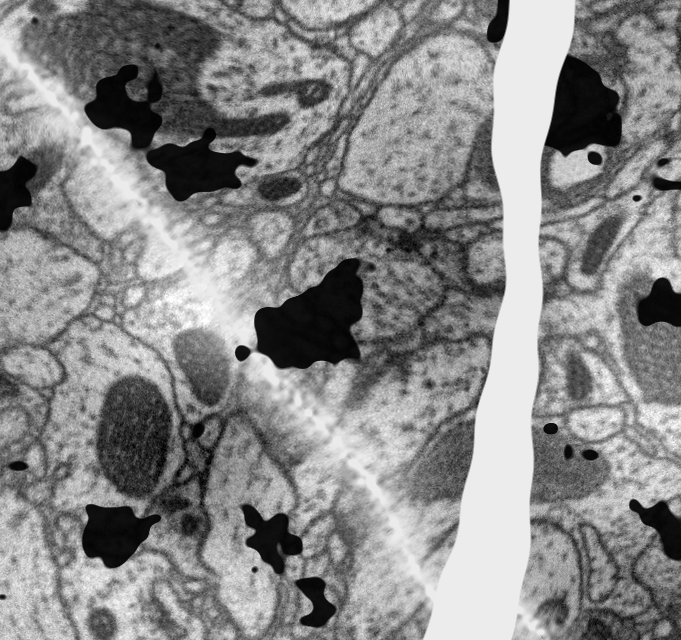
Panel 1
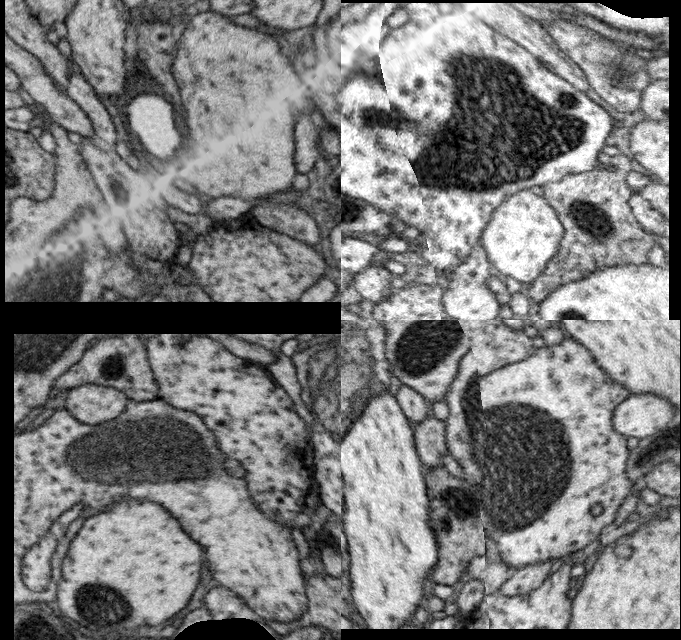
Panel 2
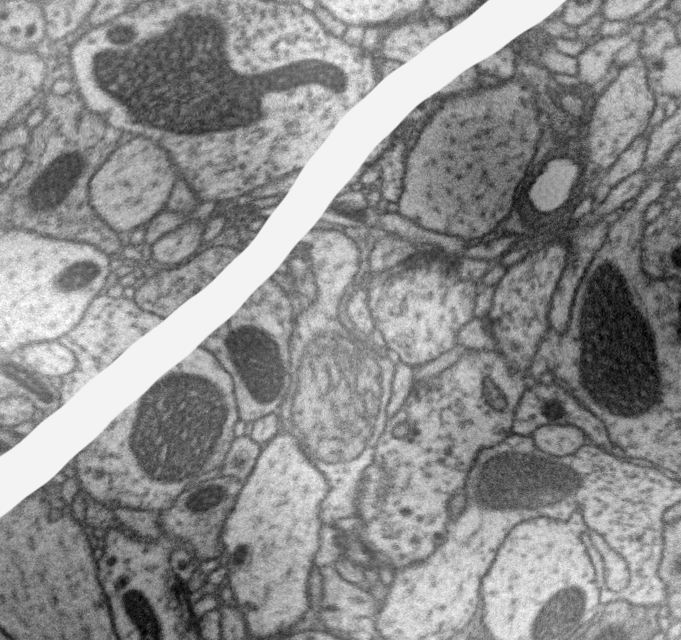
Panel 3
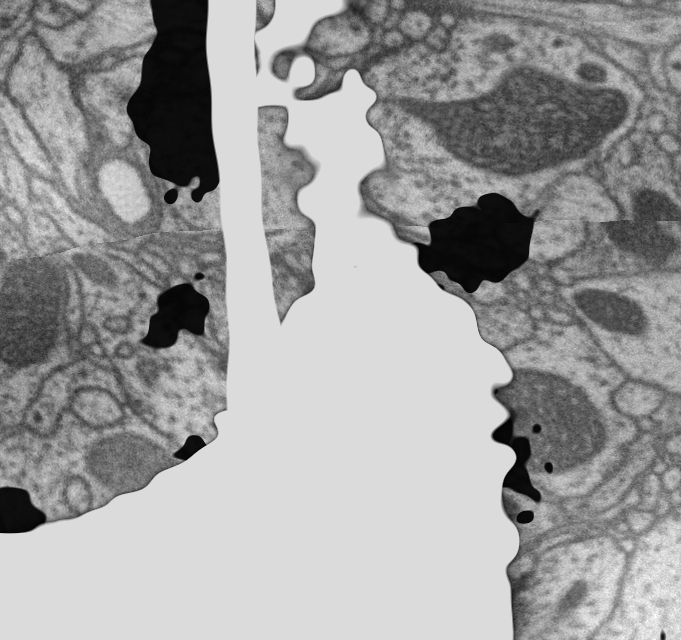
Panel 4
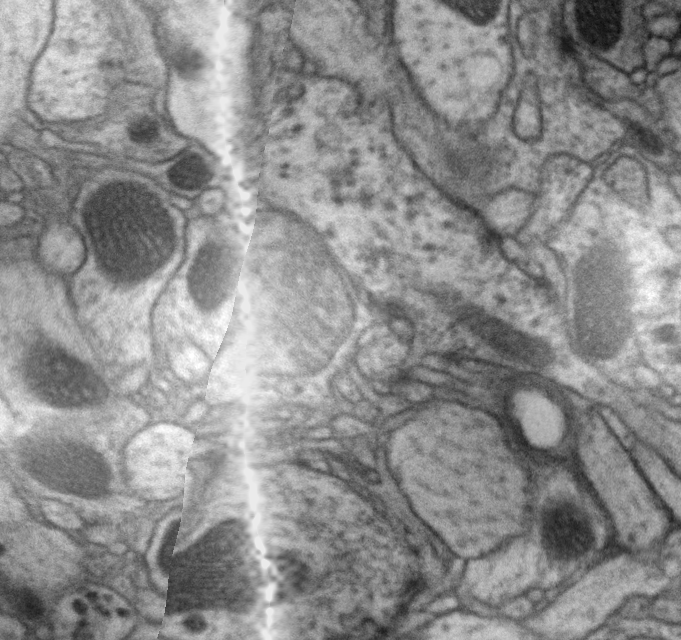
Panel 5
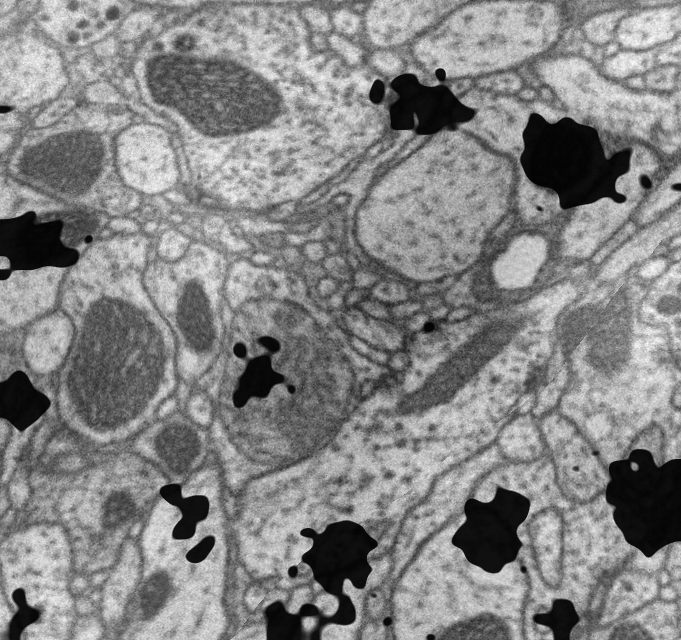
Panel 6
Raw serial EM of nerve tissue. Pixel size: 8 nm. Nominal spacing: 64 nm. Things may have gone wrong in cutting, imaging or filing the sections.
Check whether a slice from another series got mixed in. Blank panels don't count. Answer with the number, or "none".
none

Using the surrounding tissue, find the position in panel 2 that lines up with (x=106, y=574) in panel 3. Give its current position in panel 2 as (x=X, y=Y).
(x=564, y=617)

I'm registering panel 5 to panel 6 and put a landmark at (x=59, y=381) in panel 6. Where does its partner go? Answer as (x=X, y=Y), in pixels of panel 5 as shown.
(x=76, y=215)

